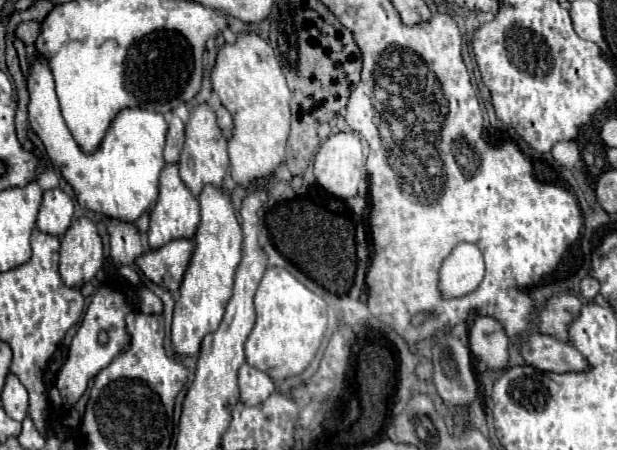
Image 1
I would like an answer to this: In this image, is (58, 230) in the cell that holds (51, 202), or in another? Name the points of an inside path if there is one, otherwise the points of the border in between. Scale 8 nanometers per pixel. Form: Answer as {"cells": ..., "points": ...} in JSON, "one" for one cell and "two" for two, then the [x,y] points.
{"cells":"one","points":[[62,221]]}

